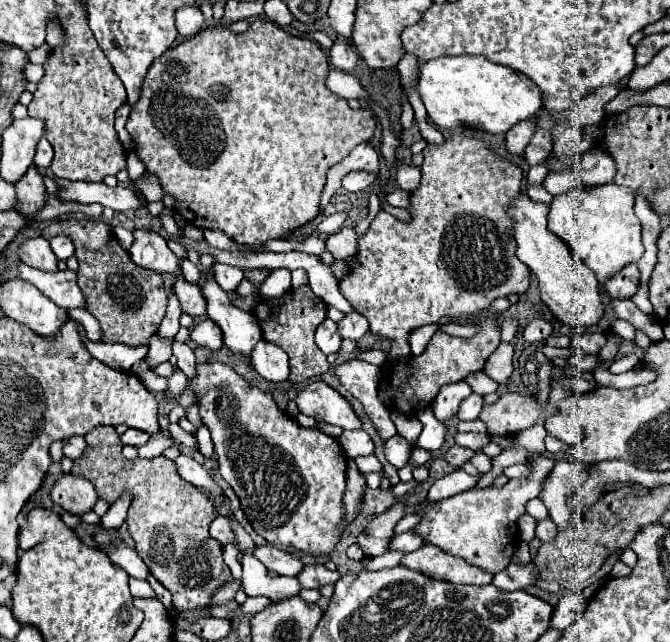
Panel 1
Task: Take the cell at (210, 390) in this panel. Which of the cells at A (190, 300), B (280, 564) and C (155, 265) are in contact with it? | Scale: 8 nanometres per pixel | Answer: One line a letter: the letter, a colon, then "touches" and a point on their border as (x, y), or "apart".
A: apart
B: touches (277, 546)
C: apart

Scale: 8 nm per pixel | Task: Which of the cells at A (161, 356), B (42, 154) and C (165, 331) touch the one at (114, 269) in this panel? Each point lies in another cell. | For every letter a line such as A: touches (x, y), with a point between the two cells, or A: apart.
A: touches (150, 338)
B: apart
C: touches (164, 315)

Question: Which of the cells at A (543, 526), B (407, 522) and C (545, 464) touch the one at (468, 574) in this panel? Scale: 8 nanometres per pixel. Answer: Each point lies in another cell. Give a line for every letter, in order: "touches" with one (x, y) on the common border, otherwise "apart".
A: apart
B: apart
C: touches (460, 558)

